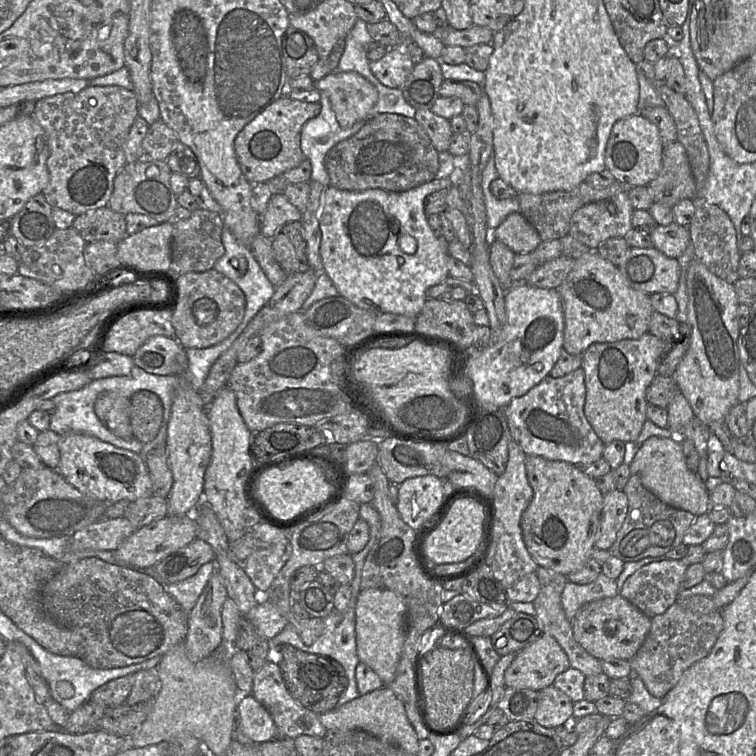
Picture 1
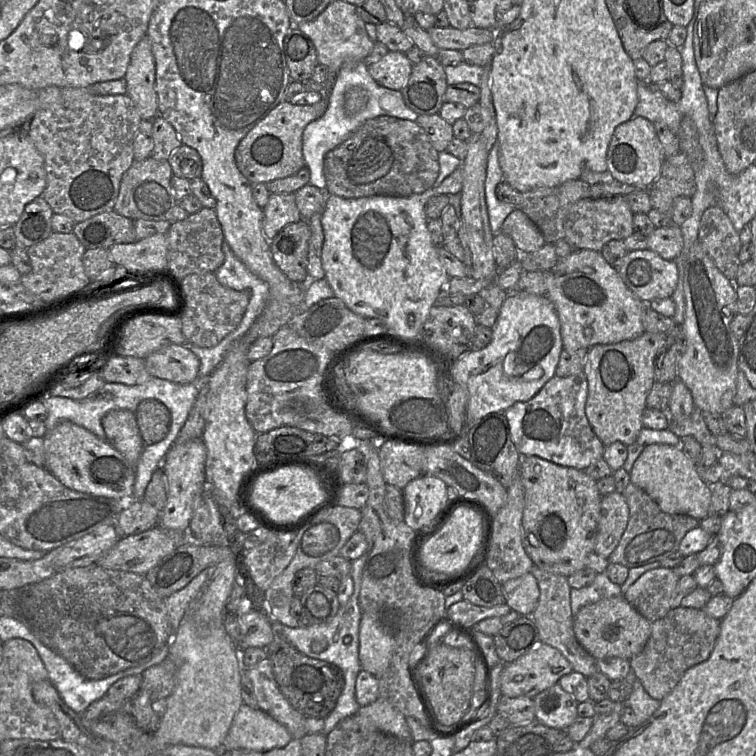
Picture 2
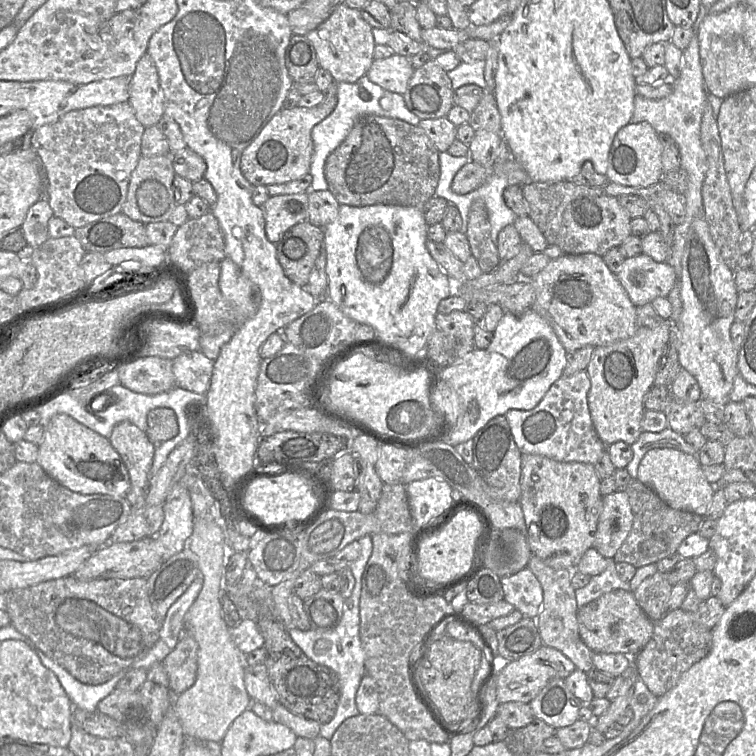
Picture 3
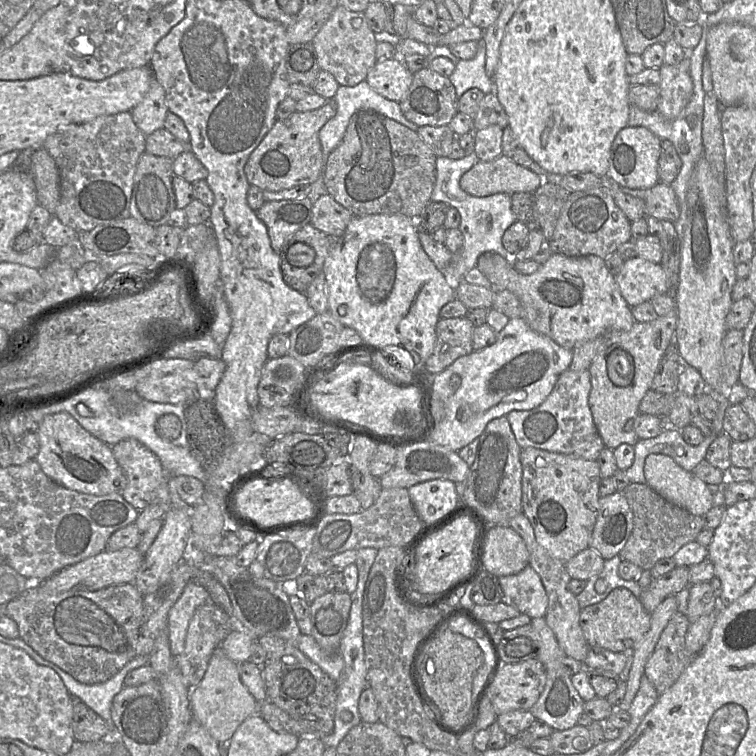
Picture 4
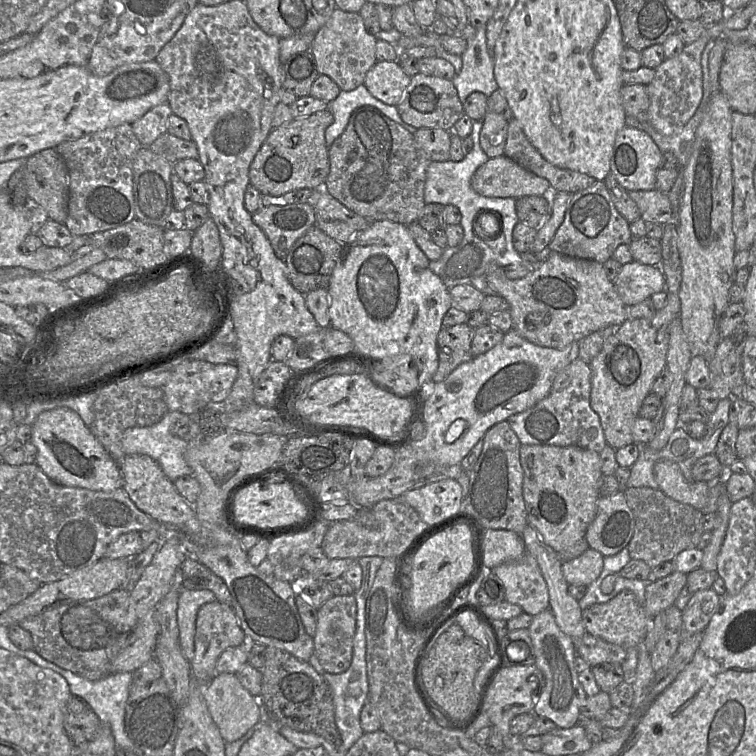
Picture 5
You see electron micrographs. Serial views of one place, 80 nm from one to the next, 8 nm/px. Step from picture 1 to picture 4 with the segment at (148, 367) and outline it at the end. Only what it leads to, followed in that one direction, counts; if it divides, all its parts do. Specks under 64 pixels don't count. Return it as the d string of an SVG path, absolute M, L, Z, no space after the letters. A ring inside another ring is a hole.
M200 358L194 361L195 384L200 400L213 401L216 387L225 371L222 359Z

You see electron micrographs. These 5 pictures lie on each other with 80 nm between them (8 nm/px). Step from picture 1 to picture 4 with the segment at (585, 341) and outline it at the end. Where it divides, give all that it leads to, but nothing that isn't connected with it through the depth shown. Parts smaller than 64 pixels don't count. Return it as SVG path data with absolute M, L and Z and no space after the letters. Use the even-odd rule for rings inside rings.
M486 252L478 258L476 267L491 282L495 291L508 290L516 295L522 306L521 318L532 330L564 348L573 349L577 344L611 332L627 331L635 322L632 308L621 295L615 277L598 256L553 254L531 275L517 272L514 263L495 252Z

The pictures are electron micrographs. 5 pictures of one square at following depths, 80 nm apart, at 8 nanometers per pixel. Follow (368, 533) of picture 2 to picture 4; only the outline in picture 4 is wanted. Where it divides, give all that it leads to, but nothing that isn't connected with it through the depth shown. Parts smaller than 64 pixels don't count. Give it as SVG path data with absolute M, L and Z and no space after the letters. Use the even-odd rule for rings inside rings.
M371 547L358 549L357 559L355 561L358 568L358 583L356 590L351 594L352 604L348 624L337 652L334 655L325 654L312 635L300 634L296 642L297 648L312 662L325 671L338 686L338 698L333 732L331 734L321 736L322 742L326 747L333 747L336 749L349 730L362 722L359 713L359 698L362 691L367 687L367 670L363 644L363 595L365 583L377 553L378 550ZM344 711L350 711L352 713L353 718L351 721L345 722L342 720L342 713Z

